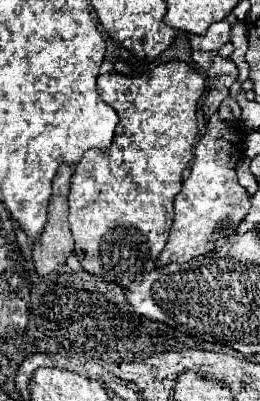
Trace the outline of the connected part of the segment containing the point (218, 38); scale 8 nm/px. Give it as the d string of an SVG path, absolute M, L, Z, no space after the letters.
M222 20L222 22L212 22L210 28L206 30L206 34L202 34L202 36L192 34L188 42L190 42L192 50L212 52L212 50L218 50L228 40L230 40L230 24L226 20Z

